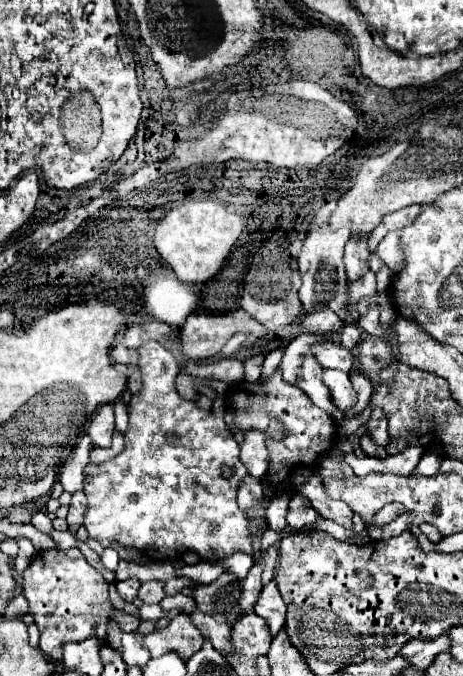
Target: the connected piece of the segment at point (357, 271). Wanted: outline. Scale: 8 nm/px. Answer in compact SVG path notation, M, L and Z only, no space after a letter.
M350 238L350 242L346 244L344 250L344 264L346 264L346 274L350 282L356 282L358 278L362 278L368 272L368 246L366 246L368 238Z

